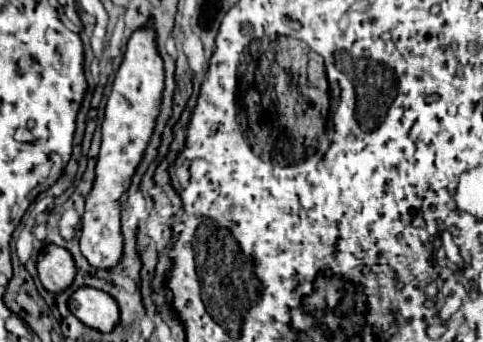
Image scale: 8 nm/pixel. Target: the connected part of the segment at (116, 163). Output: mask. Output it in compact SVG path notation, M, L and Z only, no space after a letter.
M149 26L137 30L125 50L125 58L113 82L105 120L103 120L103 144L95 168L95 182L85 206L81 226L81 254L95 268L111 268L117 264L123 248L121 226L117 218L117 200L129 188L129 180L143 156L143 150L151 138L155 116L159 112L163 90L163 60L155 48L155 34Z

